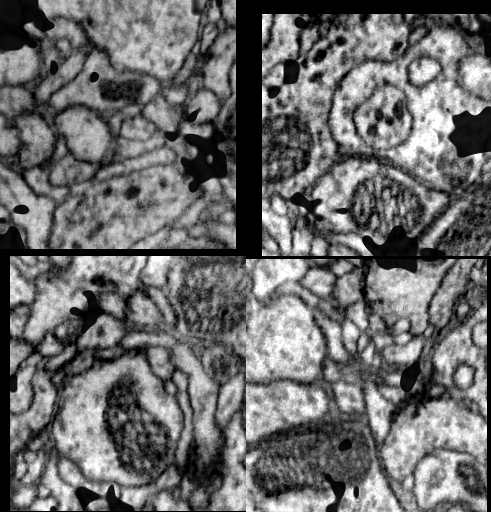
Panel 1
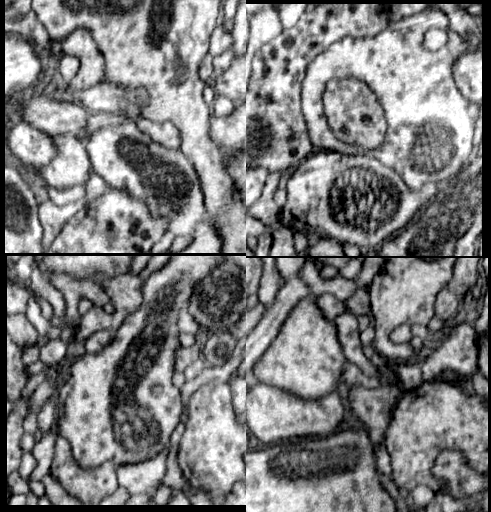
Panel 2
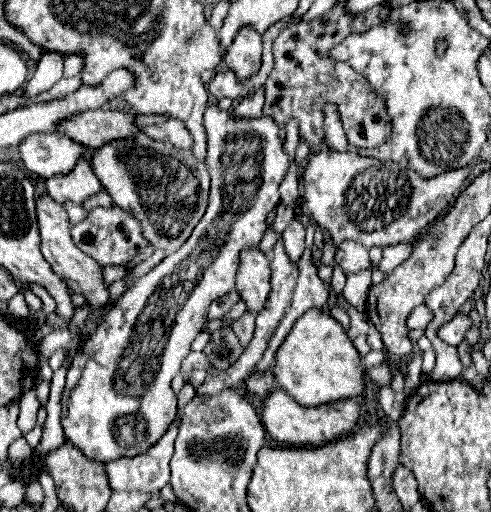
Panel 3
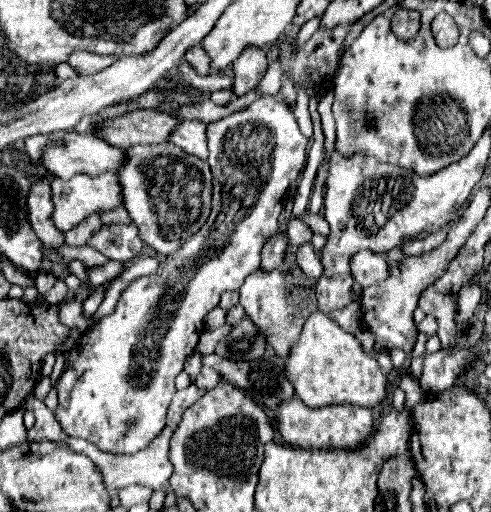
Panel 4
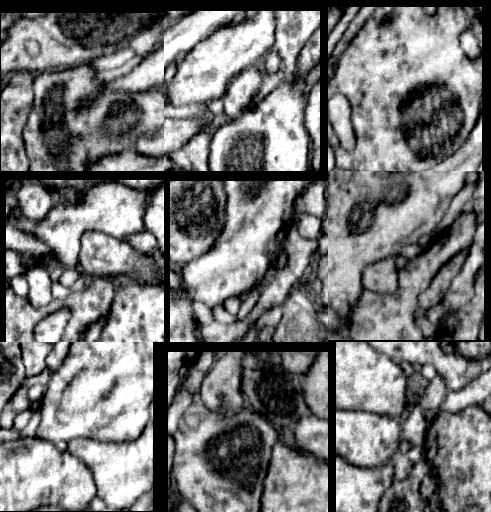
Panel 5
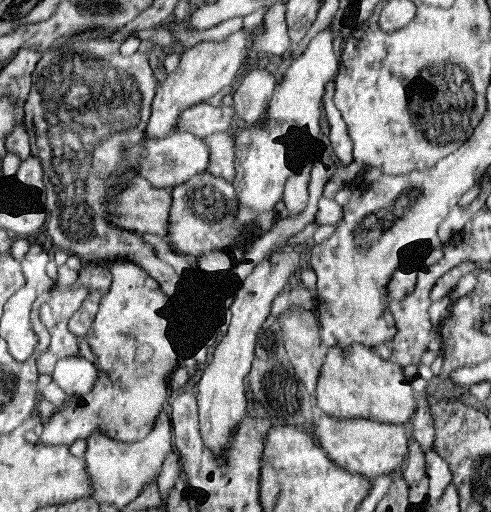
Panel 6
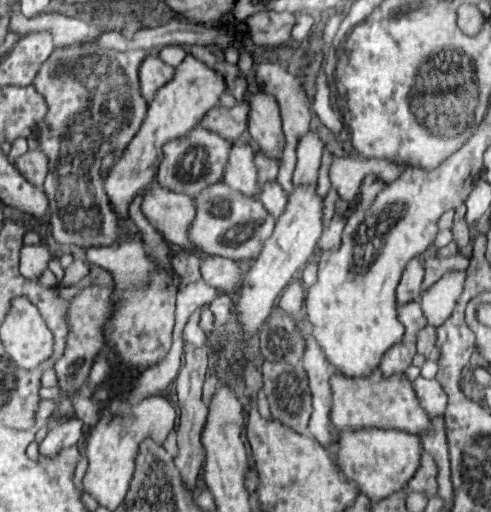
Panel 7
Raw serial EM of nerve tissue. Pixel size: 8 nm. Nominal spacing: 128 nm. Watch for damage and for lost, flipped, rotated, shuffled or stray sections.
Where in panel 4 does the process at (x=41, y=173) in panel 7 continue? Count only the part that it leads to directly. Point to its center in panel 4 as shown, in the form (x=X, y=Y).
(x=41, y=208)

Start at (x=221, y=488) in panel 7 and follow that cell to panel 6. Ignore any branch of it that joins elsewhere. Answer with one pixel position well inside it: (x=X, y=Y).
(x=222, y=402)

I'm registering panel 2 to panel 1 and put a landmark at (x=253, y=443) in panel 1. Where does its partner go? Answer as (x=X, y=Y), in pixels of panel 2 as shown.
(x=255, y=443)

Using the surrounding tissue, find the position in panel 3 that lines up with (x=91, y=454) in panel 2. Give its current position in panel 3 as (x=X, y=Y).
(x=84, y=461)

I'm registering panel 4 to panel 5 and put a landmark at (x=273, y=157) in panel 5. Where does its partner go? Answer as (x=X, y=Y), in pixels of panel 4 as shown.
(x=281, y=147)

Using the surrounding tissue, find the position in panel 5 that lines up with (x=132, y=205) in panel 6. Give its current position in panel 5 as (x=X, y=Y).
(x=138, y=214)

